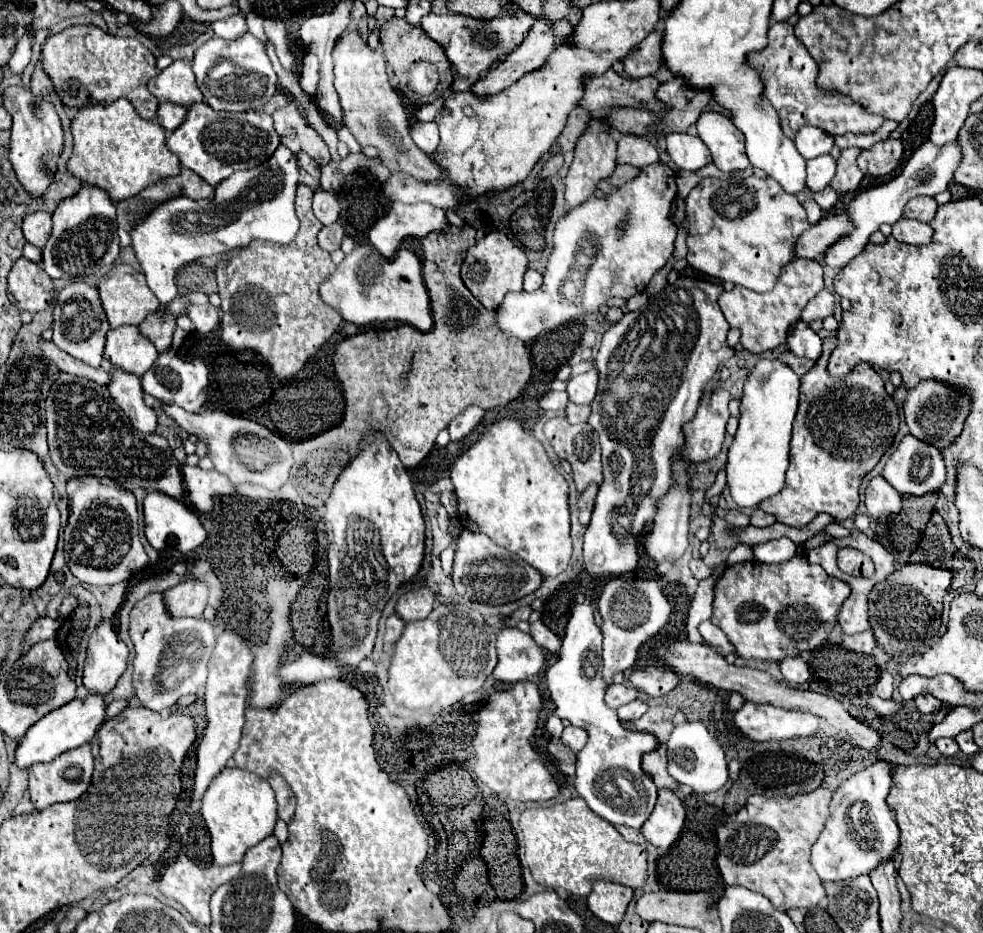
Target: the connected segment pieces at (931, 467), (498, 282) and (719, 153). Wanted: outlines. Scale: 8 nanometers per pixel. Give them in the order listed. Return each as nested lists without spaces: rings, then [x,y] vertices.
[[[907,434],[907,436],[903,436],[903,440],[897,446],[897,450],[887,460],[887,464],[883,468],[883,478],[899,494],[921,496],[921,494],[937,492],[939,490],[939,486],[945,482],[945,464],[943,464],[941,452],[935,446],[931,446],[931,444],[923,442],[923,440],[917,440],[915,436]]]
[[[489,232],[481,240],[477,240],[475,246],[469,248],[461,264],[461,278],[465,286],[487,310],[495,310],[507,292],[521,290],[525,272],[527,272],[525,252],[519,246],[515,246],[503,232]]]
[[[703,112],[697,120],[699,138],[707,144],[713,164],[719,170],[743,170],[749,166],[745,152],[745,136],[733,120],[721,112]]]

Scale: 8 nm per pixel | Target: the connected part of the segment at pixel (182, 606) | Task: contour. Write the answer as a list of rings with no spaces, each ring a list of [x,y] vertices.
[[[185,580],[165,592],[165,604],[171,616],[199,618],[207,606],[209,586],[203,580]]]

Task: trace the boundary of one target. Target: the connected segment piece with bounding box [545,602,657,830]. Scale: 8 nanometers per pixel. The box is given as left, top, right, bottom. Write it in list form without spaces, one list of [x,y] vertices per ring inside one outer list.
[[[575,604],[571,618],[565,626],[559,660],[549,666],[545,674],[545,684],[557,706],[557,716],[589,732],[585,748],[577,752],[575,790],[595,814],[599,814],[613,826],[625,824],[639,830],[653,812],[657,800],[657,786],[643,772],[641,756],[657,748],[657,738],[645,732],[625,728],[619,722],[615,710],[605,706],[605,684],[601,680],[601,640],[601,630],[595,626],[593,620],[593,604]]]

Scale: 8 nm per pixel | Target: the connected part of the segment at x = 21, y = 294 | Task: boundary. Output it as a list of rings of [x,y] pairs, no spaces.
[[[19,258],[7,274],[7,296],[19,310],[35,314],[53,306],[55,290],[39,264]]]

